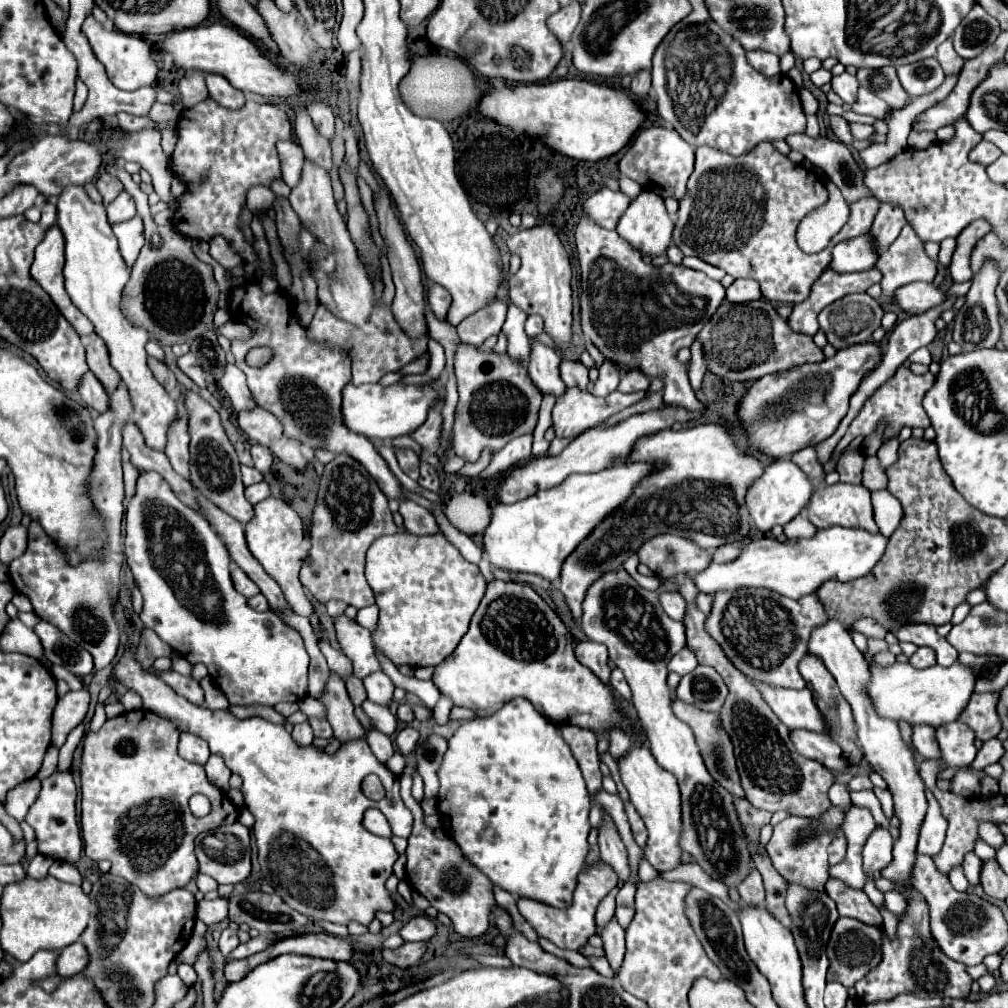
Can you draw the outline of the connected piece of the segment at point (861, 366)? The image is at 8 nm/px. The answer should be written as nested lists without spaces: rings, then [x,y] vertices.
[[[861,343],[839,349],[831,359],[821,363],[797,365],[785,373],[757,379],[737,405],[737,417],[745,429],[749,447],[771,459],[785,459],[831,437],[847,415],[849,397],[857,391],[863,375],[879,365],[879,359],[879,345]]]

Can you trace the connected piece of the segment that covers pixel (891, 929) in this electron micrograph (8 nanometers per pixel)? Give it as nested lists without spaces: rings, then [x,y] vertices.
[[[881,908],[880,913],[883,917],[883,930],[889,937],[895,937],[895,931],[897,927],[897,918],[888,909]]]

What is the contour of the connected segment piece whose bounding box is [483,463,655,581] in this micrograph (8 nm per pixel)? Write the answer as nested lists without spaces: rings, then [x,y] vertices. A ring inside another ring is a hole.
[[[627,463],[607,467],[599,473],[569,475],[553,489],[539,491],[529,499],[511,505],[493,505],[491,523],[483,531],[483,555],[495,569],[509,573],[533,573],[547,581],[559,579],[563,559],[591,533],[595,523],[615,511],[631,493],[635,483],[655,467],[647,463]]]

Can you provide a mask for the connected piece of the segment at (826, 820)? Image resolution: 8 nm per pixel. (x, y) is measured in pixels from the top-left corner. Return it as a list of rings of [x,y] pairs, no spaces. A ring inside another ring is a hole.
[[[831,807],[827,815],[821,819],[803,819],[803,817],[787,817],[779,825],[773,827],[773,837],[767,845],[767,853],[775,865],[775,869],[787,879],[795,883],[803,883],[811,889],[823,889],[829,879],[829,863],[827,863],[827,847],[841,827],[845,811],[839,807]]]

